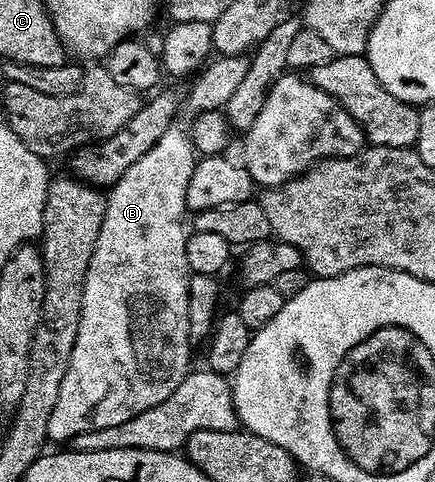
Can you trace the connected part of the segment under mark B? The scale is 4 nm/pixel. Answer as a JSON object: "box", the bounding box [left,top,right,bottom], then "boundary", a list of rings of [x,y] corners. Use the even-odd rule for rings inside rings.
{"box":[47,125,197,444],"boundary":[[[179,125],[171,126],[137,161],[129,168],[129,173],[121,181],[117,181],[115,186],[110,188],[107,195],[107,208],[105,217],[101,221],[101,233],[97,233],[97,245],[93,249],[93,257],[89,261],[89,269],[85,273],[85,293],[81,301],[81,325],[77,325],[77,341],[73,341],[73,357],[69,357],[69,369],[65,369],[65,381],[61,381],[61,393],[57,397],[57,405],[53,405],[53,413],[49,416],[49,429],[47,438],[52,444],[66,444],[73,437],[77,437],[86,431],[96,431],[97,429],[109,429],[109,425],[121,425],[121,421],[129,421],[137,413],[145,413],[145,409],[153,409],[153,405],[161,405],[177,385],[186,377],[191,359],[193,344],[189,337],[189,281],[193,274],[189,261],[185,257],[185,245],[189,234],[188,228],[183,228],[183,215],[188,214],[187,209],[187,186],[189,177],[193,177],[193,169],[197,162],[197,152],[191,144],[190,134],[183,131]]]}

